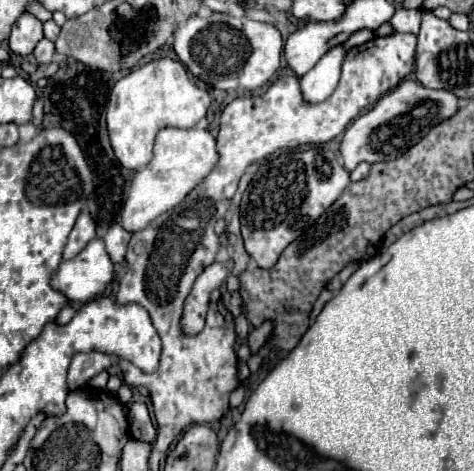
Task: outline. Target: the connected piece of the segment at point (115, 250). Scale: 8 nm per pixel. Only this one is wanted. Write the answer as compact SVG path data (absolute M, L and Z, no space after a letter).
M112 225L112 227L108 229L108 233L104 235L106 251L108 251L108 255L110 255L110 259L112 259L114 263L124 261L126 247L128 247L128 239L130 239L130 233L124 231L120 225Z

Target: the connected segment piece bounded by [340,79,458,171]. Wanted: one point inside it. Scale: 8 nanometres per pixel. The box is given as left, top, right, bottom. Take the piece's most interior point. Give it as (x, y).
(403, 116)

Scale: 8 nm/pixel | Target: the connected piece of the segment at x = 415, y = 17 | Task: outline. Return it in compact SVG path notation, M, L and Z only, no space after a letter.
M400 9L394 13L394 17L390 19L392 27L398 31L398 33L418 33L420 29L420 15L422 11L418 9Z

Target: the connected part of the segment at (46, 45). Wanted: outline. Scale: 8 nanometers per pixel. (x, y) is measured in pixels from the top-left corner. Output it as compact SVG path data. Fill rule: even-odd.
M42 39L34 49L34 57L38 65L48 65L54 59L54 43L48 39Z

